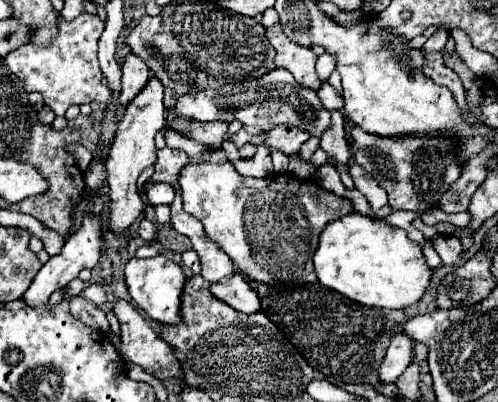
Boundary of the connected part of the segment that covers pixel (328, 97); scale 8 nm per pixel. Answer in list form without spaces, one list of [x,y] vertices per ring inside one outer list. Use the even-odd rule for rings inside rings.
[[[324,82],[316,94],[328,110],[342,110],[342,98],[338,96],[338,92],[328,82]]]

